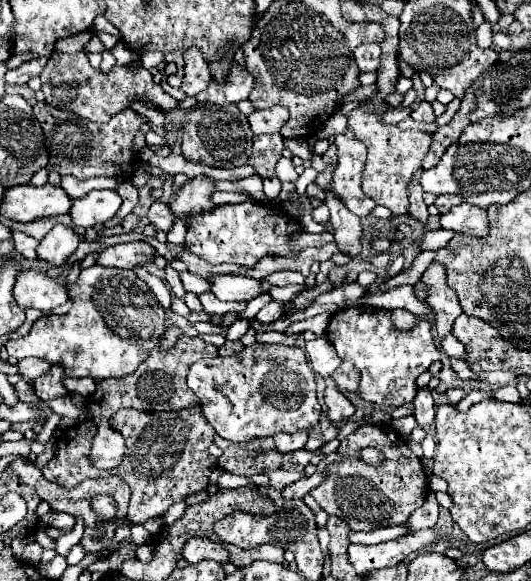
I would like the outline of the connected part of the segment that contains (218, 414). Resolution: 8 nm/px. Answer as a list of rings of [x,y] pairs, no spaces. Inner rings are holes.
[[[253,343],[245,347],[241,353],[235,353],[231,357],[201,359],[191,365],[187,385],[199,397],[203,415],[215,429],[215,433],[233,443],[247,443],[251,439],[275,437],[279,433],[309,431],[319,423],[321,417],[321,405],[315,395],[317,389],[315,373],[301,347]]]

